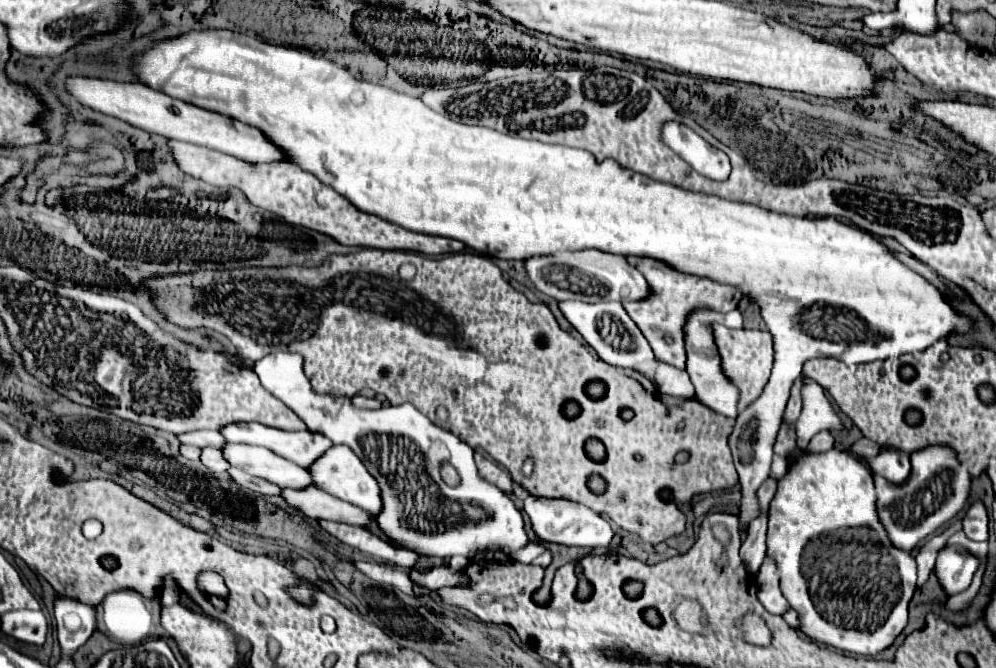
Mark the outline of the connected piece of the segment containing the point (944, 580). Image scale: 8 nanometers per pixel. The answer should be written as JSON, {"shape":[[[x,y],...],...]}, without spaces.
{"shape":[[[948,545],[944,547],[944,551],[940,551],[934,573],[942,589],[948,595],[956,595],[970,587],[978,567],[980,567],[980,561],[970,551],[956,545]]]}

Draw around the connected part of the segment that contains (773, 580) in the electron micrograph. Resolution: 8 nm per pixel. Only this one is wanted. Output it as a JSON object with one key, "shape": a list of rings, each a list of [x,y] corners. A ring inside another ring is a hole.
{"shape":[[[770,557],[764,559],[756,581],[758,581],[758,601],[764,605],[764,609],[768,609],[774,615],[782,615],[788,609],[788,603],[782,597],[776,565]]]}

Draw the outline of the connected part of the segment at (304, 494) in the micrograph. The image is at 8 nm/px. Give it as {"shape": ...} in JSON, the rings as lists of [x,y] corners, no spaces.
{"shape":[[[306,487],[304,491],[292,491],[292,489],[282,489],[282,499],[286,499],[286,503],[300,511],[302,515],[310,517],[310,519],[332,519],[332,521],[344,521],[344,523],[352,523],[352,525],[360,525],[364,527],[370,521],[370,513],[340,501],[316,487]]]}

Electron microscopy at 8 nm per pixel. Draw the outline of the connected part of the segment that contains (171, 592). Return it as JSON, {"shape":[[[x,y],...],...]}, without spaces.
{"shape":[[[166,577],[165,586],[161,592],[160,605],[169,606],[179,601],[179,591],[170,577]]]}

